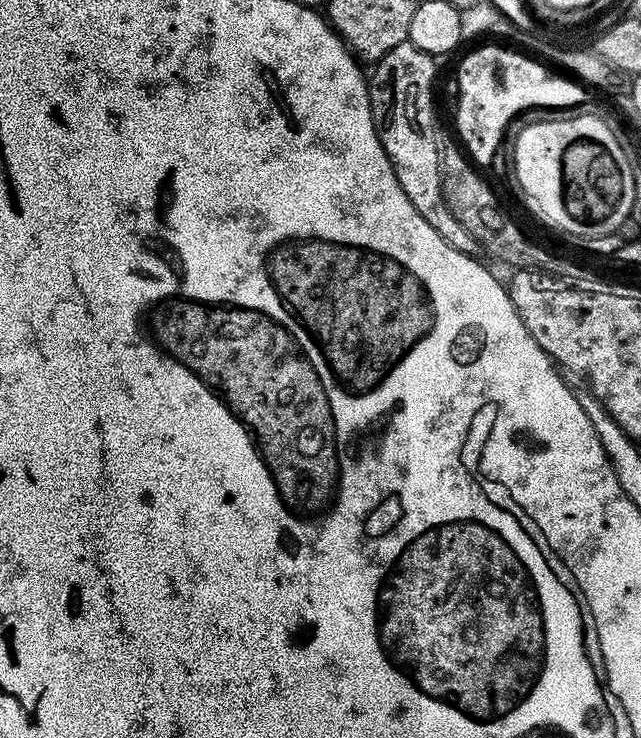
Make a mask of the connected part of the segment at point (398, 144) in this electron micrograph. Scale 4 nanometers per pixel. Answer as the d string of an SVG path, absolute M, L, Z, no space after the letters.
M405 42L394 46L394 50L387 52L380 60L375 61L373 72L370 72L368 80L368 97L370 98L370 110L372 121L380 134L380 141L386 150L386 158L390 158L390 166L398 178L398 186L402 186L402 194L410 198L410 206L422 214L427 224L442 237L442 242L454 246L467 256L479 257L482 252L482 245L478 243L466 230L454 214L450 214L450 206L446 206L446 198L442 190L442 174L440 173L440 145L441 141L436 140L436 112L432 109L432 79L436 76L437 61L426 55L418 46L411 42Z

